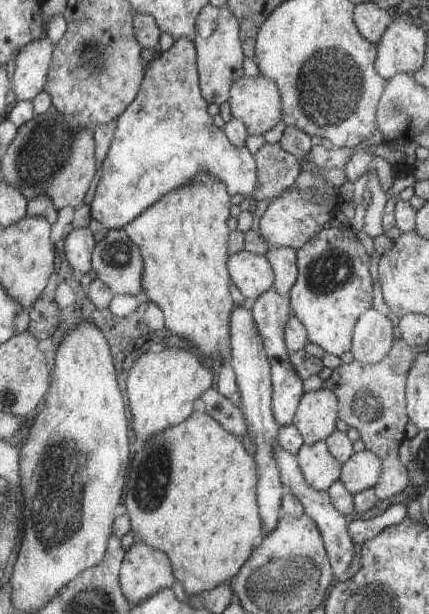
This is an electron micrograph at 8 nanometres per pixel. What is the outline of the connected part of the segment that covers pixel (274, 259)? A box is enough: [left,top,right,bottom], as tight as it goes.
[266,247,299,295]

